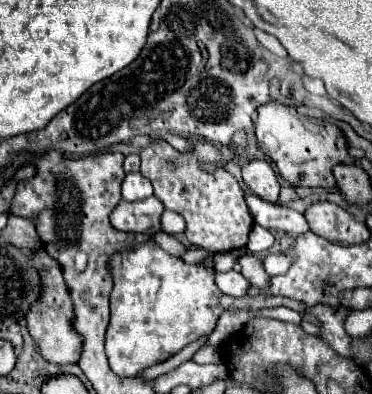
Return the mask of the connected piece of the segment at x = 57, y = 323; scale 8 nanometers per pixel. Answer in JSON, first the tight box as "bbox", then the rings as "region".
{"bbox":[26,250,82,364],"region":[[[38,250],[32,254],[32,262],[36,262],[36,268],[42,276],[42,296],[36,306],[26,314],[28,332],[38,342],[38,350],[50,364],[76,364],[82,354],[82,336],[74,330],[74,306],[66,288],[66,282],[62,278],[62,270],[54,258],[48,256],[46,250]]]}

